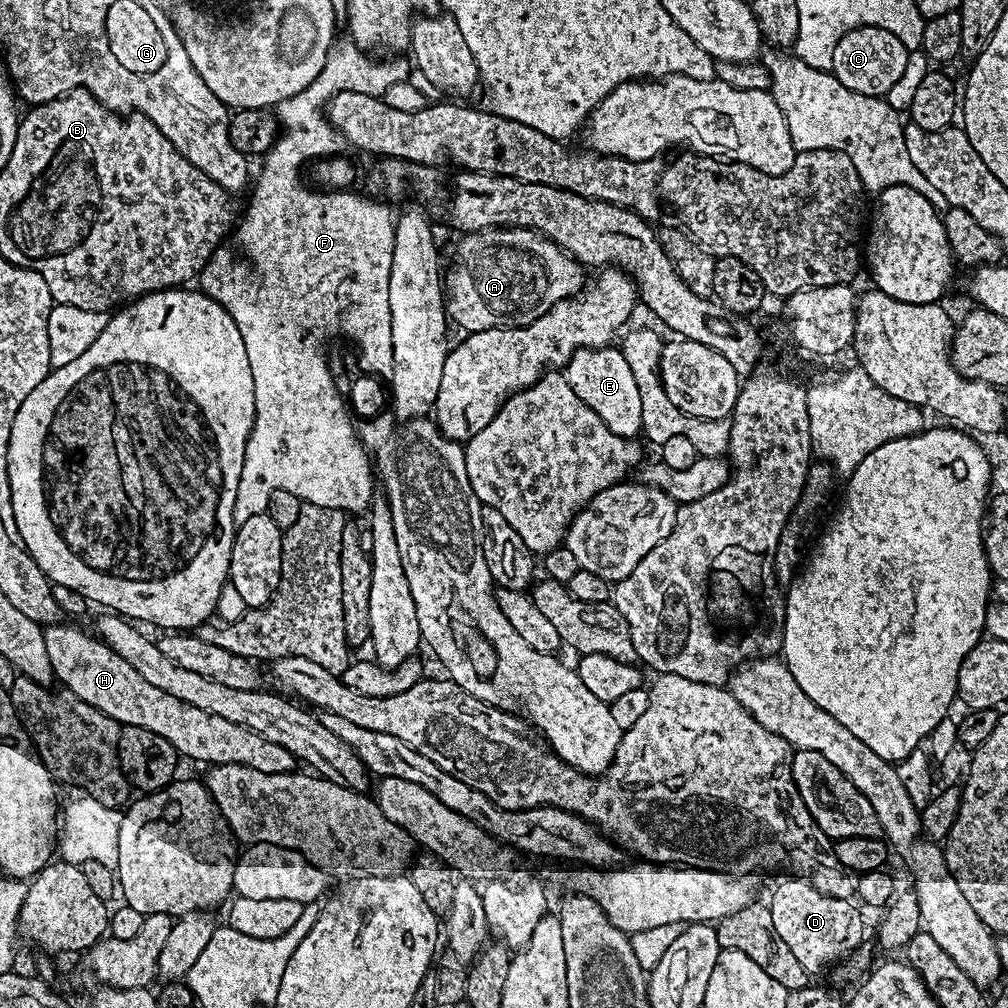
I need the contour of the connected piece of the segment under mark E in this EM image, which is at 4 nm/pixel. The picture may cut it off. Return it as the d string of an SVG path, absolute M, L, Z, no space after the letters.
M616 346L603 348L580 348L563 369L562 374L570 382L570 390L606 422L614 434L636 438L641 435L643 394L638 390L638 382L634 378L634 370L630 370L630 362L626 362L623 351Z

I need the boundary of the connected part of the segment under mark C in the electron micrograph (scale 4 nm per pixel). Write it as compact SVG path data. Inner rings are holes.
M874 26L855 28L834 46L830 71L838 78L838 82L842 82L842 86L846 86L846 90L884 98L904 76L904 56L906 49L894 34L890 34L890 30Z

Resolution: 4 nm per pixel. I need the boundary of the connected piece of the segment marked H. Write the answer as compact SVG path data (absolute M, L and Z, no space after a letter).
M57 622L49 624L44 628L46 654L50 658L53 677L55 677L57 681L61 680L61 682L64 683L61 685L63 685L67 691L72 692L82 702L86 702L90 706L102 710L102 714L114 718L122 726L129 724L130 726L142 726L145 730L151 730L153 734L158 734L161 738L166 738L166 742L170 742L170 746L174 746L174 750L183 757L183 759L185 756L188 760L201 760L201 762L204 763L204 766L215 766L217 764L250 766L250 770L262 770L262 774L286 774L287 772L297 771L298 761L295 756L290 754L290 750L286 750L286 746L278 746L278 742L270 742L267 738L262 738L262 734L254 734L254 730L250 730L246 726L238 726L238 722L226 722L226 718L218 718L218 714L206 714L206 710L198 710L198 706L190 706L190 702L182 702L180 699L174 698L174 694L166 694L166 690L158 690L158 686L146 682L146 678L142 678L142 674L138 674L138 670L134 670L134 666L130 666L130 662L126 662L126 658L121 658L119 654L114 654L114 650L110 650L110 646L106 646L103 640L92 635L90 632L89 634L82 632L72 624L75 623Z

